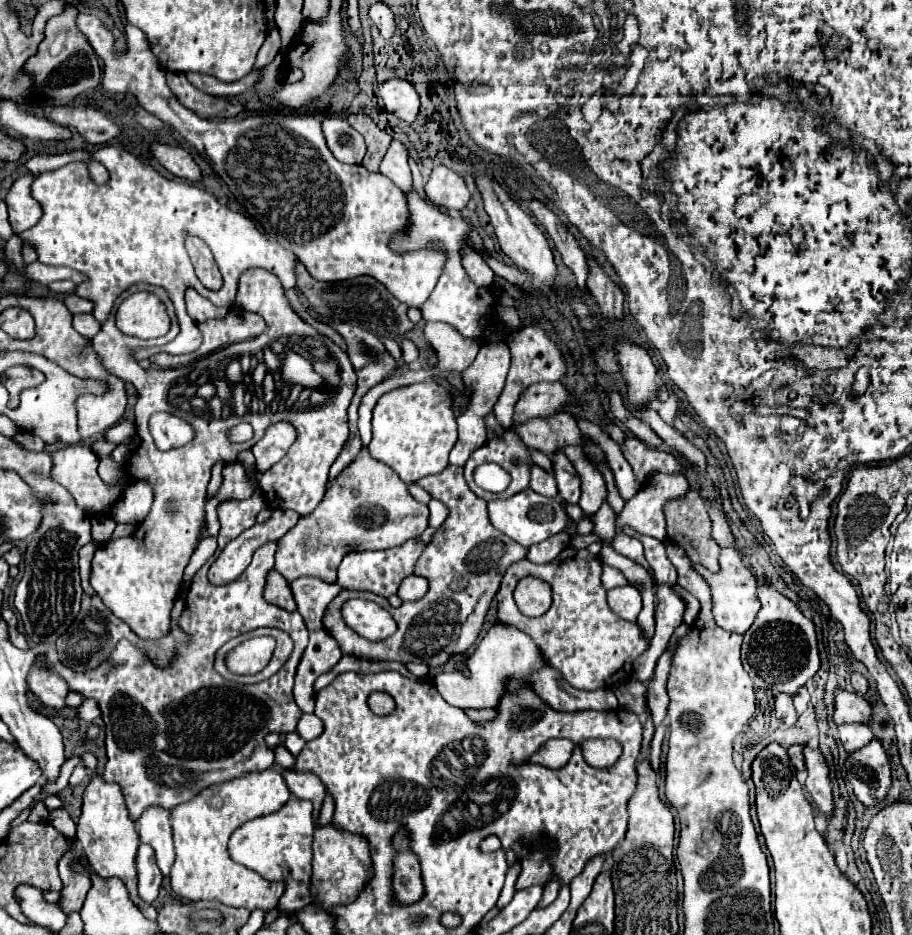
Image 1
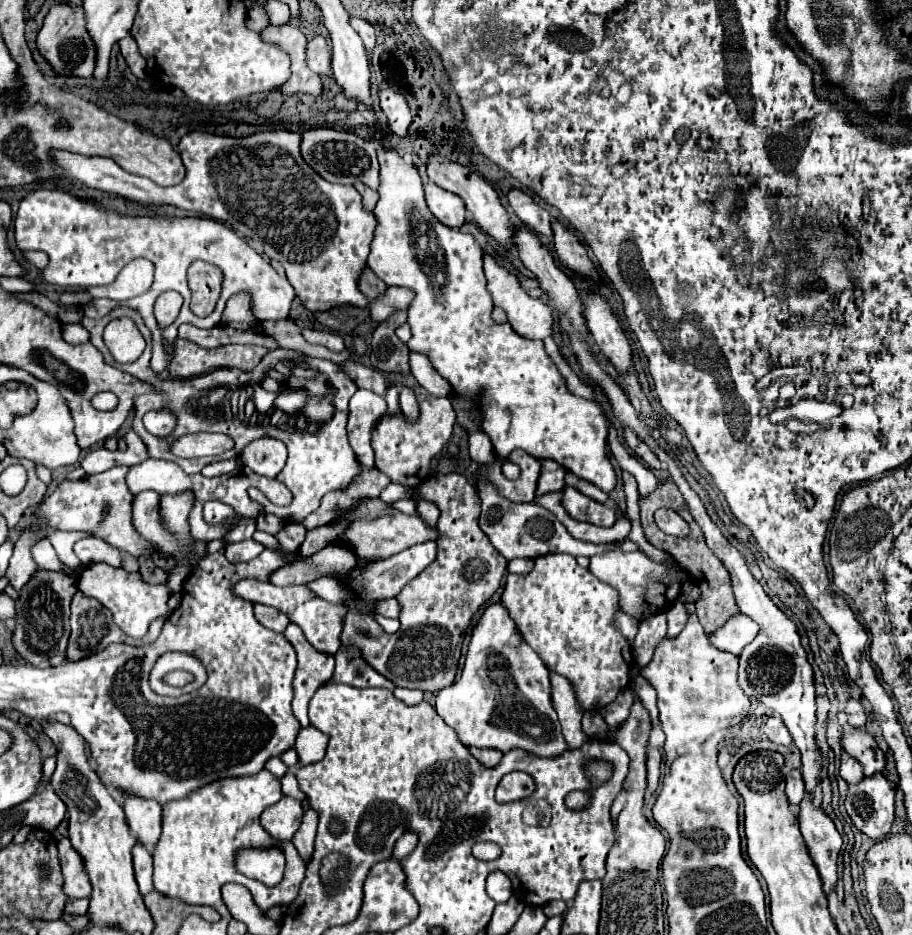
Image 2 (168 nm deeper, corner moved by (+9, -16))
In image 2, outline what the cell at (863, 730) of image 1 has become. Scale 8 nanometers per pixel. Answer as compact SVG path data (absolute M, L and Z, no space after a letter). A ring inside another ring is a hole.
M846 752L840 758L840 776L846 780L846 784L858 784L864 778L864 772L862 772L862 766L858 764L858 760L854 760Z

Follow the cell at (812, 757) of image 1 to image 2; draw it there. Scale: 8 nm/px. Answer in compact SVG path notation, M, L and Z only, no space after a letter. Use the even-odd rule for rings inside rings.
M808 794L800 804L800 832L806 840L810 856L820 872L822 888L826 896L836 890L838 880L838 854L842 848L842 836L834 828L834 822L826 816L822 808L814 804L814 798Z

